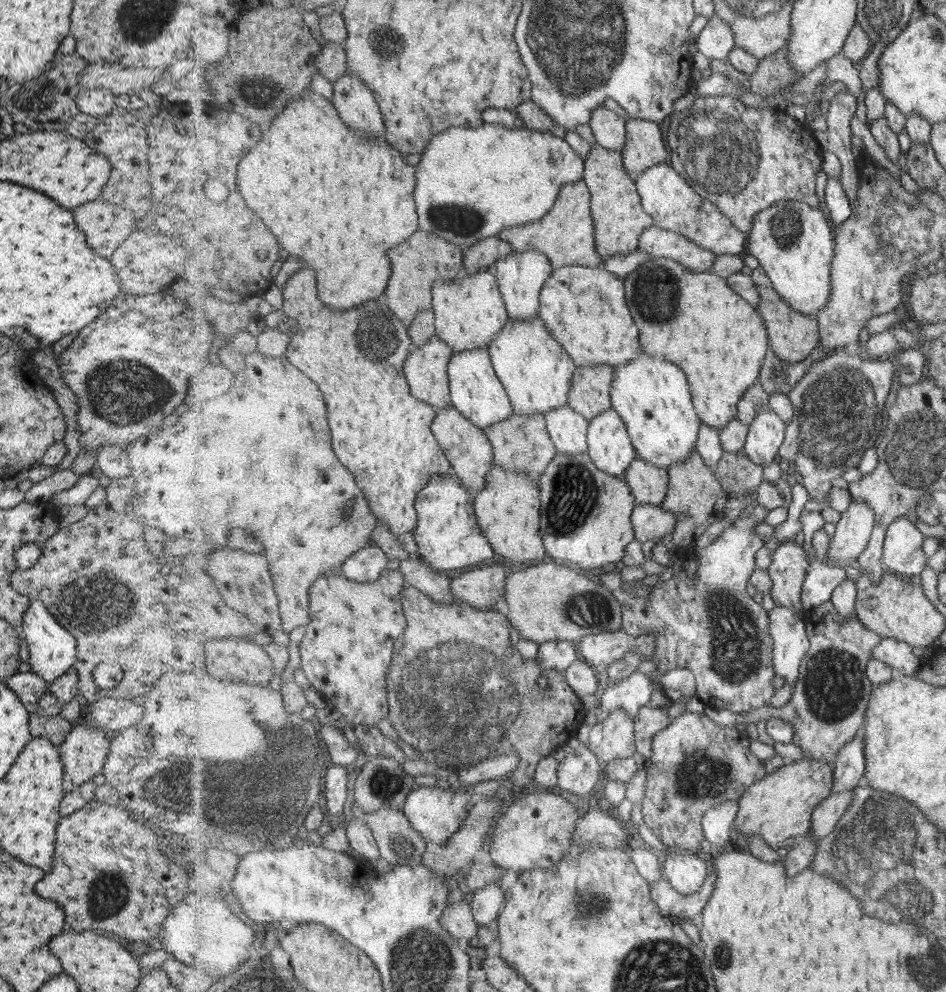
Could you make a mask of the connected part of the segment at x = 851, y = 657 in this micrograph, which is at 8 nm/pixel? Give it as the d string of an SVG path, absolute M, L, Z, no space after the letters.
M831 600L816 607L814 612L821 619L809 620L809 640L811 648L809 654L805 656L801 666L801 674L793 694L783 706L780 708L771 708L763 706L757 710L738 713L729 709L721 709L717 707L706 707L702 713L709 719L709 725L716 724L719 726L735 726L742 727L746 723L754 723L763 719L766 721L770 716L785 719L790 724L794 724L796 733L791 742L791 747L800 748L805 752L806 758L818 760L819 762L827 762L829 766L835 767L838 754L852 741L860 728L866 722L866 712L872 692L875 686L872 684L868 675L868 664L873 660L873 651L880 646L882 642L878 632L867 630L855 611L850 617L842 617Z

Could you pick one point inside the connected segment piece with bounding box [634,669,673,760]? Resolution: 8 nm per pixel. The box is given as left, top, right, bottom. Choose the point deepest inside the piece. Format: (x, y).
(653, 718)

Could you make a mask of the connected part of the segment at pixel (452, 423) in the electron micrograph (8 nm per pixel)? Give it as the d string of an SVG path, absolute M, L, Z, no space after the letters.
M455 406L437 411L432 423L433 435L444 447L447 458L452 462L453 471L462 480L464 486L473 493L483 491L494 465L494 448L484 430L475 426L472 420L465 418L465 415L461 414L461 411Z

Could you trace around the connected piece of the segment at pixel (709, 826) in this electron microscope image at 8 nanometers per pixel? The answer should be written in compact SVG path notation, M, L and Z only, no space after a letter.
M726 800L715 808L708 810L702 818L704 835L712 846L725 849L731 840L731 832L738 817L740 801Z

